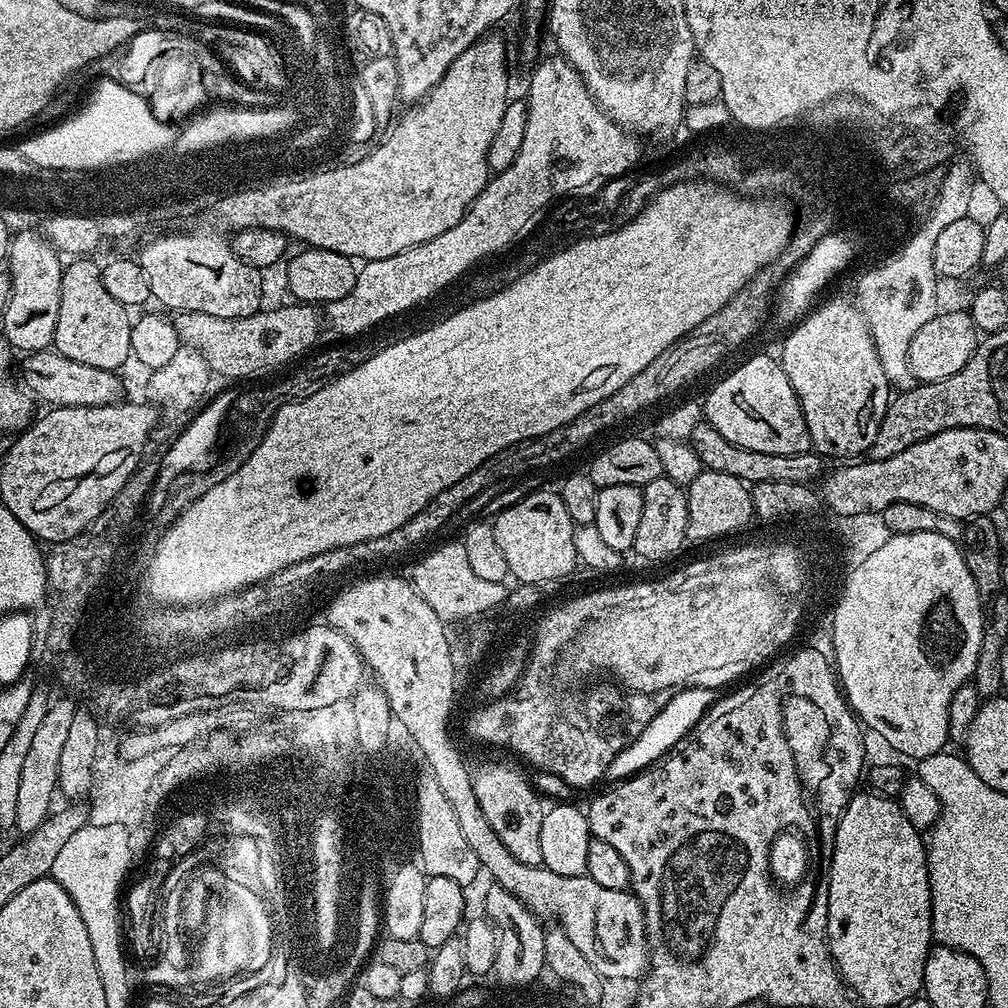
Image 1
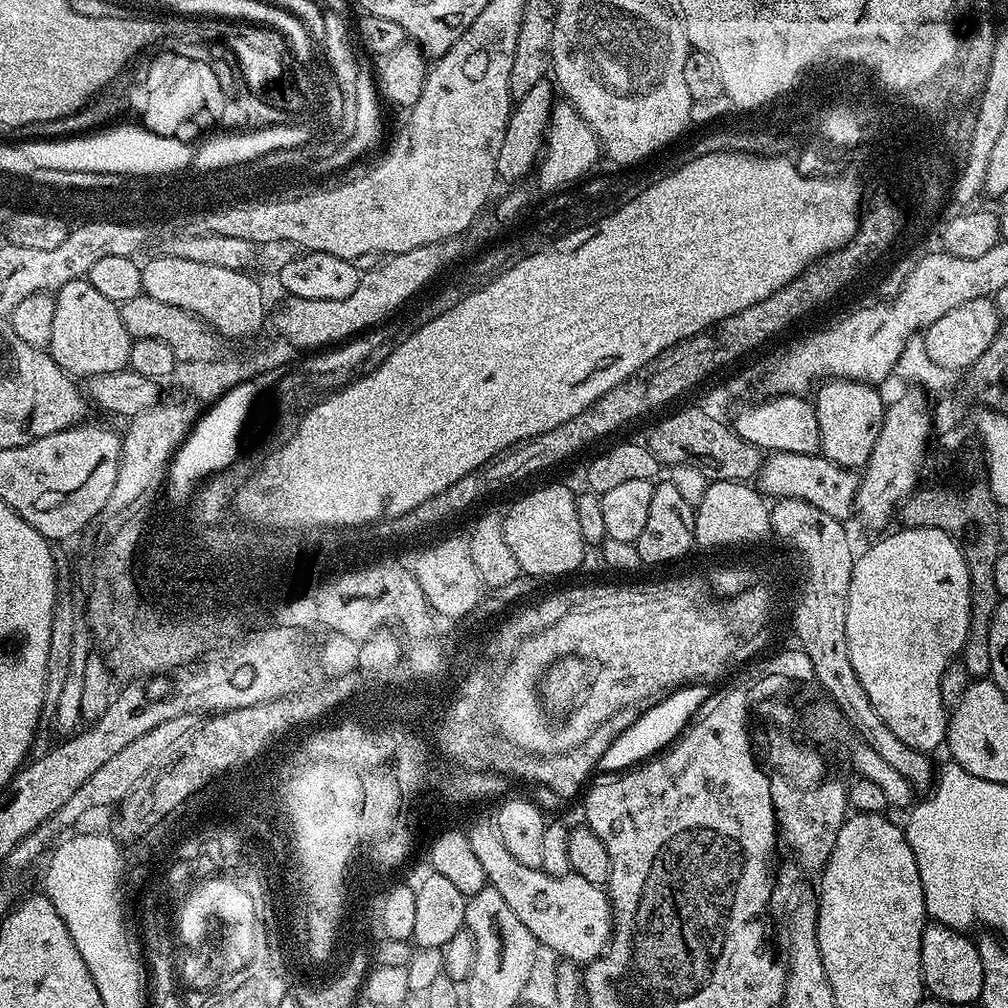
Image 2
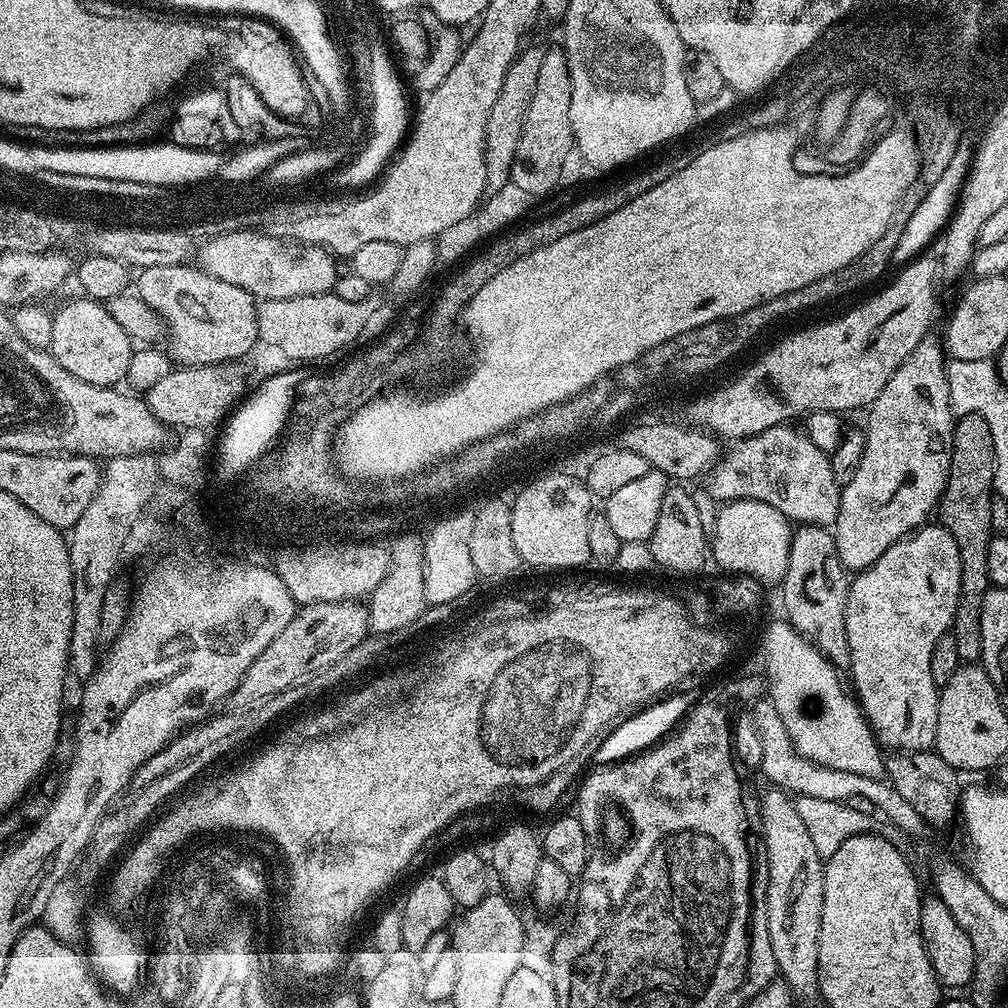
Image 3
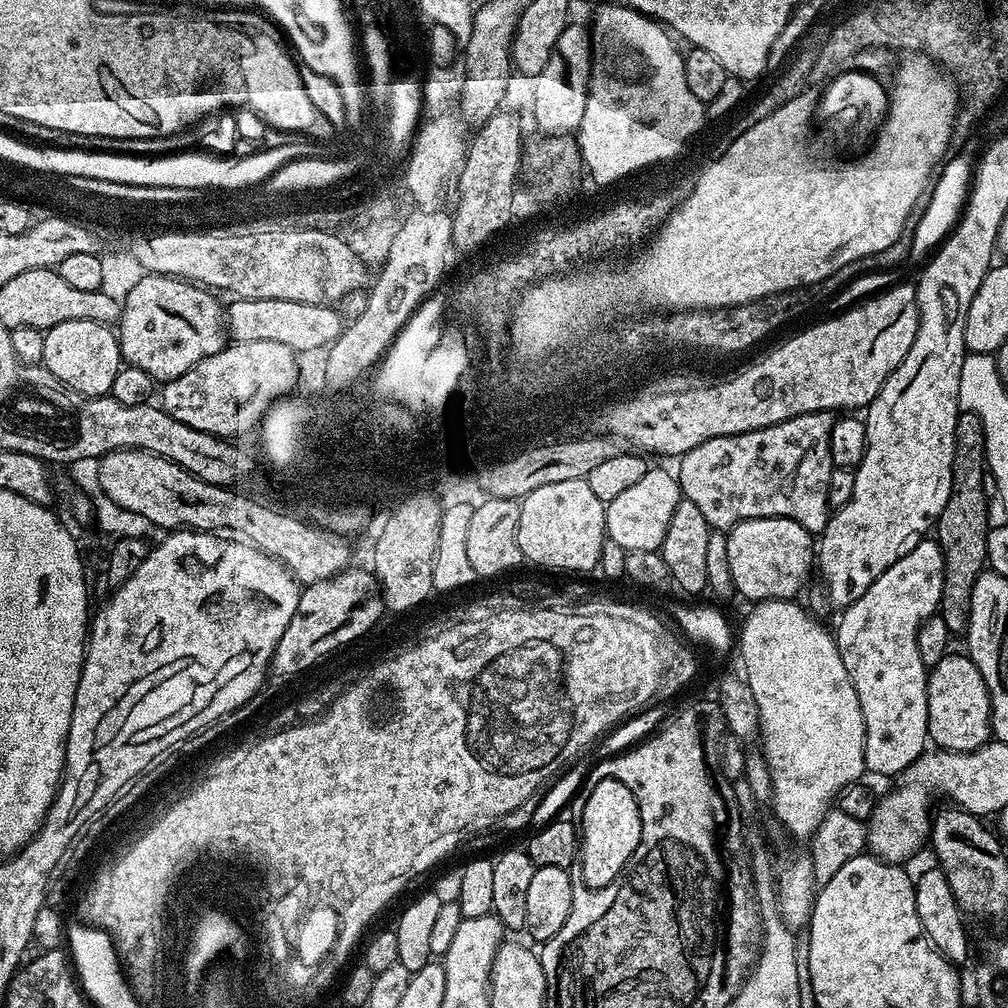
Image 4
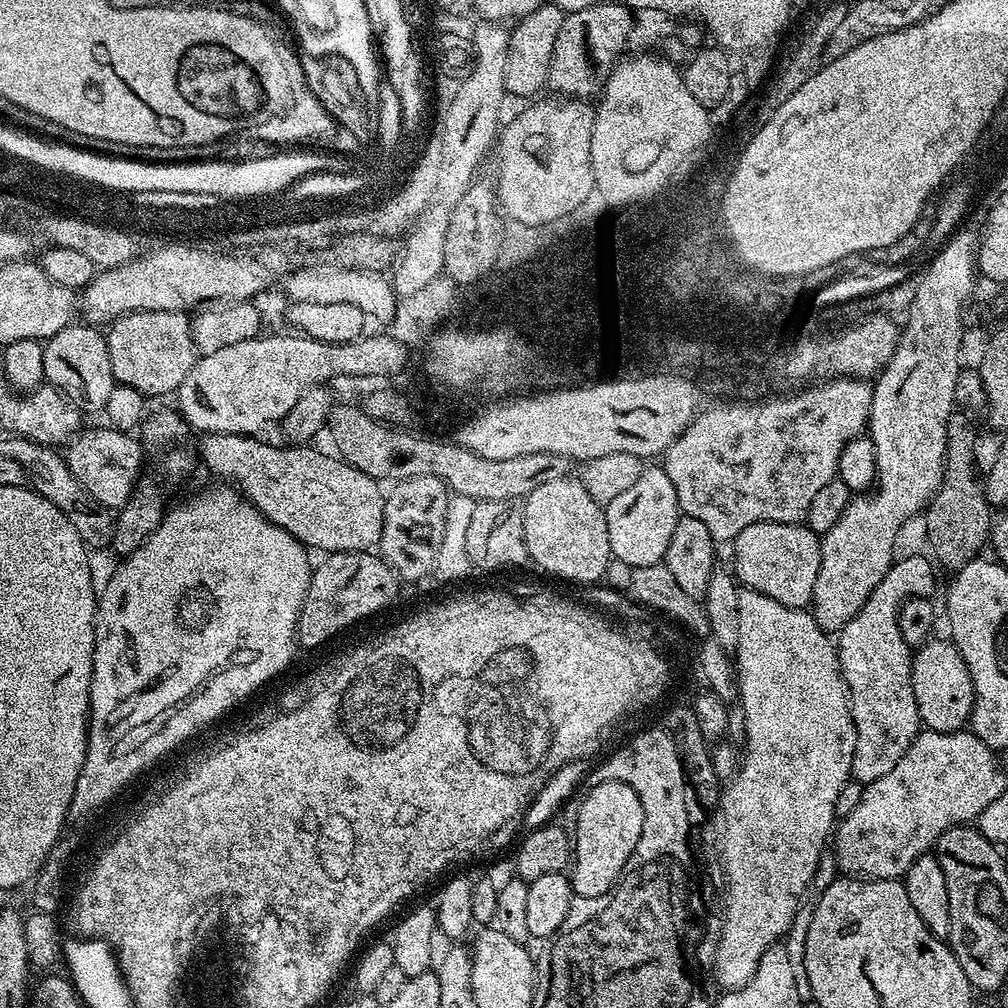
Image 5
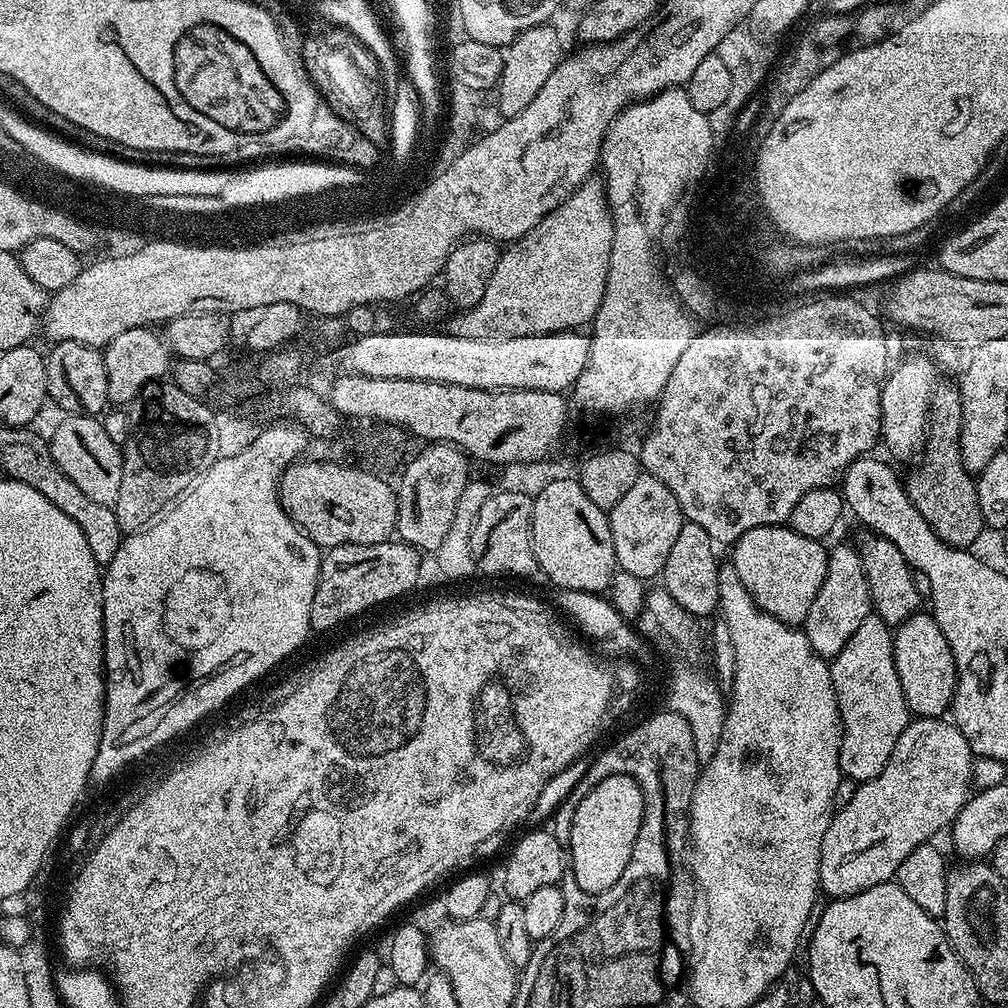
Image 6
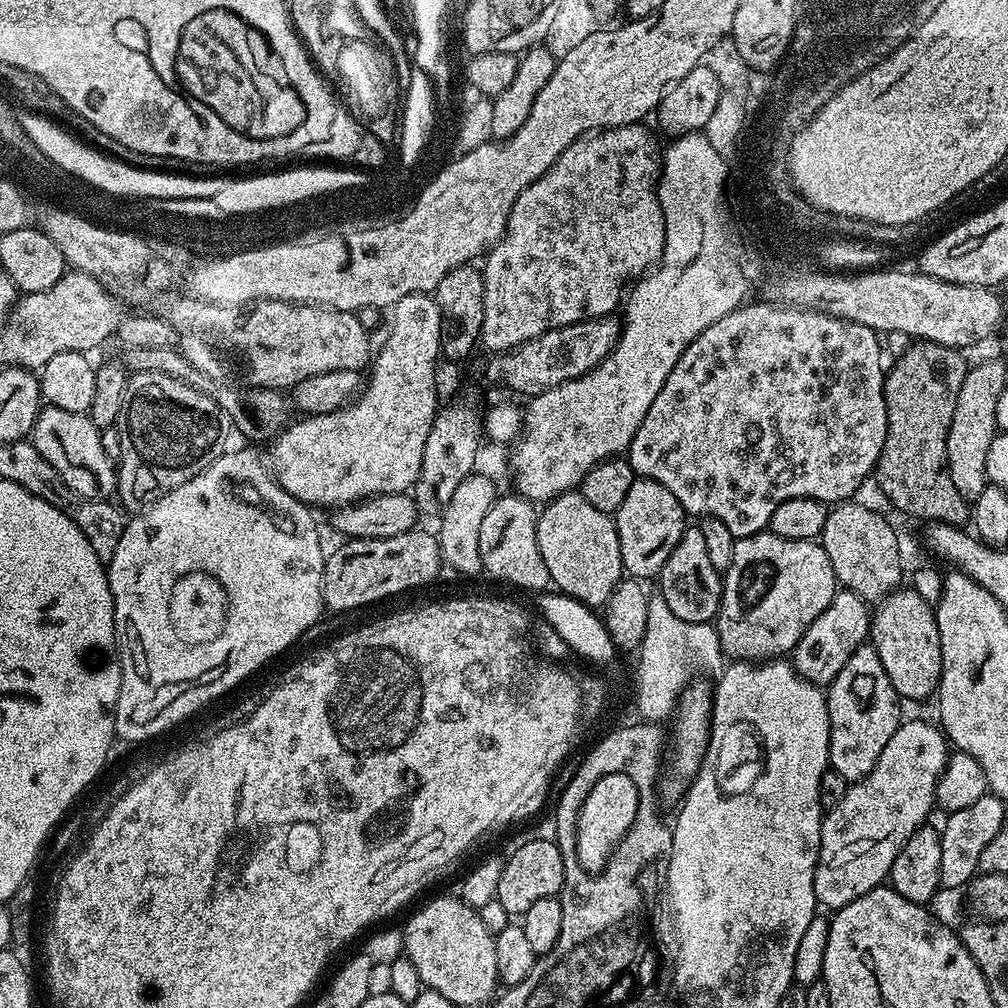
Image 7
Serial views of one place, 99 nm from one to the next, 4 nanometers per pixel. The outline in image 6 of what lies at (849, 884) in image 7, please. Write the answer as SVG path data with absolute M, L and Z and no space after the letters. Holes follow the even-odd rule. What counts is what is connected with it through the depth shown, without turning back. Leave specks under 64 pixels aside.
M922 716L909 719L902 738L894 742L890 762L882 766L878 778L863 781L857 787L854 798L846 806L835 809L822 838L820 851L820 887L828 898L853 896L870 886L889 883L902 866L906 854L918 846L929 843L940 831L947 829L962 810L973 791L972 761L974 753L966 742L962 730L951 719L938 716Z

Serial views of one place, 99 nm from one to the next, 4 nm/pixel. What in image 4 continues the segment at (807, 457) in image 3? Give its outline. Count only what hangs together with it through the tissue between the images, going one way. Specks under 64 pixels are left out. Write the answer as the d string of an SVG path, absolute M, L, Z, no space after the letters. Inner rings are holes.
M811 412L795 416L786 422L778 422L769 428L759 428L722 438L710 438L694 446L694 450L685 452L678 460L681 497L698 506L698 511L701 512L702 518L706 518L711 529L731 530L742 520L781 516L798 522L798 526L802 526L807 532L823 532L830 515L828 487L834 467L830 454L833 419L833 413L830 412Z

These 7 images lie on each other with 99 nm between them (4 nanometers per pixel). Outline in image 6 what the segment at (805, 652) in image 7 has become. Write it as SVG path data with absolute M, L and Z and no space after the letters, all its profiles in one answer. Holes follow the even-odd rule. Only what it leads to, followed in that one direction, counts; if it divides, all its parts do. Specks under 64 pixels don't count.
M840 544L828 553L828 573L810 606L808 616L802 625L808 633L810 646L819 656L834 658L854 638L854 630L862 626L873 615L872 591L864 573L864 560L859 551L848 544Z

